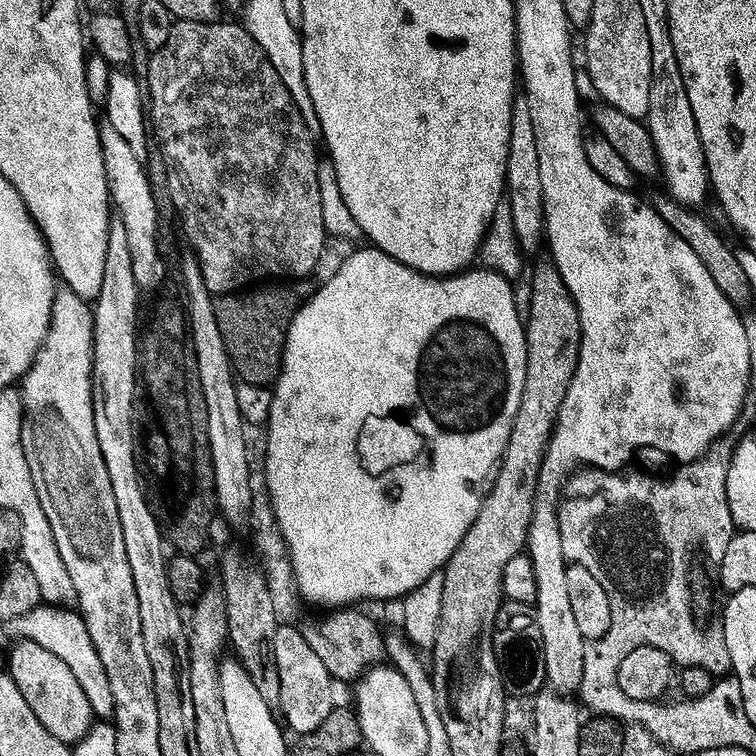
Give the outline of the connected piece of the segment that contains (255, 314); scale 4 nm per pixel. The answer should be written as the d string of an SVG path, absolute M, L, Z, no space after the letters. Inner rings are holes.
M268 282L265 288L252 288L249 292L235 290L213 299L214 319L225 344L225 352L231 360L233 373L241 381L268 386L280 375L288 327L300 309L302 298L310 292L306 285L292 283L296 282Z

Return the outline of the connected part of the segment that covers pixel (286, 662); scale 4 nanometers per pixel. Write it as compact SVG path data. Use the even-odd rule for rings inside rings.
M282 625L273 630L271 637L271 655L278 674L278 698L275 703L283 723L303 734L316 730L334 707L332 684L334 678L326 670L320 655L311 643L300 634L300 628ZM284 715L284 718L283 716Z

